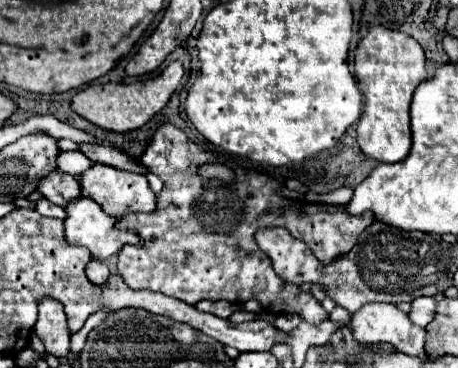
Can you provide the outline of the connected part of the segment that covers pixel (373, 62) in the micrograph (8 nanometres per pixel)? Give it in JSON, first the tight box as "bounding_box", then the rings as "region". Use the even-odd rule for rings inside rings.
{"bounding_box":[355,27,427,163],"region":[[[373,27],[367,37],[359,41],[355,51],[355,75],[359,89],[367,99],[357,127],[357,143],[361,151],[379,163],[403,161],[411,151],[411,95],[415,87],[427,79],[425,53],[421,45],[401,31]]]}

